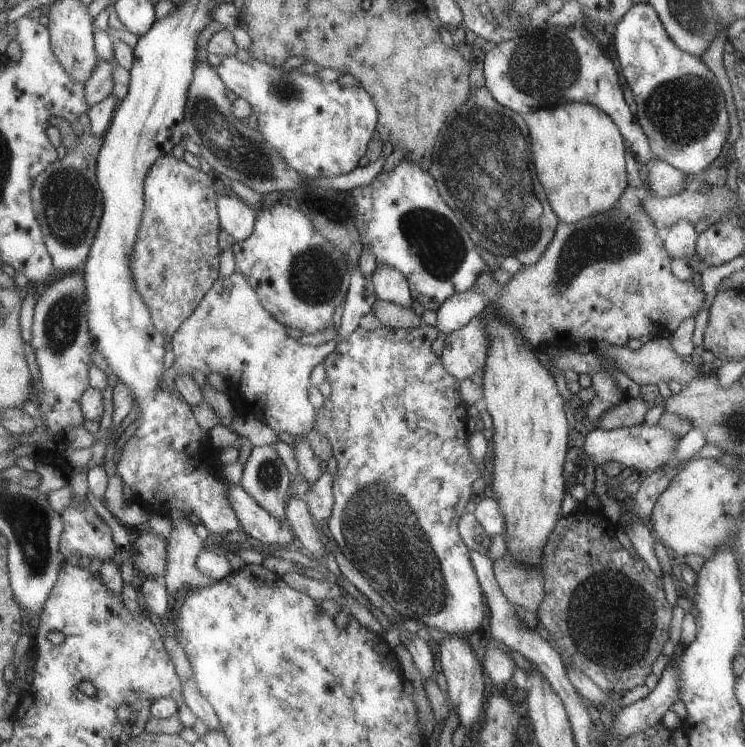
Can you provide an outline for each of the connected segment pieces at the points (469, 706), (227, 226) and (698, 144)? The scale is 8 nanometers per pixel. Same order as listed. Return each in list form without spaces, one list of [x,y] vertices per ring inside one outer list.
[[[449,636],[449,638],[441,642],[439,648],[440,660],[443,676],[447,687],[445,690],[446,704],[449,712],[457,716],[459,724],[467,730],[471,728],[471,722],[475,722],[479,718],[481,712],[481,698],[483,698],[483,690],[485,690],[485,678],[483,678],[482,666],[475,660],[469,644],[465,640],[461,640],[460,636]]]
[[[219,196],[219,222],[223,230],[234,241],[245,240],[253,230],[253,224],[263,209],[260,206],[251,207],[236,196]]]
[[[649,3],[631,6],[622,20],[615,24],[613,37],[621,76],[625,77],[627,87],[633,93],[637,106],[635,114],[639,114],[639,126],[643,126],[643,134],[651,138],[653,156],[685,175],[687,172],[703,170],[711,160],[716,160],[715,156],[721,152],[721,146],[727,138],[727,112],[715,76],[705,68],[698,56],[681,51],[675,46],[666,34],[658,12]]]

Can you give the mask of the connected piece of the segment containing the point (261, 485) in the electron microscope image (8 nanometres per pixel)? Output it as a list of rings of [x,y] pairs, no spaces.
[[[271,444],[253,446],[243,464],[243,474],[239,485],[258,503],[259,507],[267,510],[267,514],[283,520],[286,518],[286,491],[294,480],[291,472],[287,471],[278,450]]]

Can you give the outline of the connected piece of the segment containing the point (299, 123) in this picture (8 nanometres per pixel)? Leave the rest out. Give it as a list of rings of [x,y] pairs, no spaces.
[[[234,56],[231,57],[223,57],[221,59],[221,64],[215,67],[215,72],[217,72],[217,76],[221,78],[221,82],[225,84],[225,89],[231,90],[236,97],[241,98],[243,100],[247,100],[249,102],[249,106],[252,108],[253,114],[257,118],[257,129],[259,134],[263,136],[263,140],[265,140],[265,144],[269,144],[279,156],[281,156],[281,160],[291,168],[291,170],[295,170],[297,174],[301,172],[300,176],[305,178],[319,178],[319,177],[335,177],[346,175],[352,170],[354,170],[358,166],[358,161],[362,156],[366,155],[366,147],[369,145],[371,138],[374,135],[375,130],[375,120],[377,119],[377,112],[375,110],[375,106],[373,106],[374,100],[371,99],[371,96],[363,90],[362,87],[355,88],[355,86],[341,86],[338,81],[329,82],[329,83],[321,83],[315,76],[309,74],[303,74],[298,68],[286,68],[285,65],[282,66],[272,66],[269,62],[259,61],[256,59],[249,59],[247,62],[239,62],[236,60]]]

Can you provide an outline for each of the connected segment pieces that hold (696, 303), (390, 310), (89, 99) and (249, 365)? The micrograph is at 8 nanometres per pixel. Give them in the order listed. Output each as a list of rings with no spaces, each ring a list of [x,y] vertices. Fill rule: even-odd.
[[[627,186],[613,210],[583,218],[573,224],[558,222],[555,238],[547,246],[538,262],[524,265],[523,270],[511,274],[499,295],[484,306],[463,328],[447,334],[439,358],[447,374],[459,382],[471,378],[477,370],[486,368],[491,338],[487,336],[487,318],[501,318],[519,332],[531,350],[585,348],[597,342],[617,347],[626,346],[631,339],[654,336],[663,328],[672,332],[688,317],[695,317],[705,300],[701,285],[696,288],[691,280],[681,282],[670,270],[670,258],[663,248],[663,234],[658,233],[651,218],[643,212],[640,192]]]
[[[380,299],[373,300],[368,312],[372,312],[383,327],[399,329],[422,326],[421,317],[417,316],[412,308],[403,308]]]
[[[99,58],[94,72],[83,83],[83,100],[85,100],[87,106],[94,106],[113,93],[113,71],[116,66],[115,60],[102,60]]]
[[[233,272],[210,287],[198,309],[170,337],[171,354],[167,374],[174,379],[177,374],[192,374],[197,370],[205,376],[210,373],[225,376],[226,394],[231,396],[237,416],[251,414],[251,418],[269,426],[273,432],[286,432],[294,437],[306,436],[315,428],[315,412],[307,400],[309,372],[315,364],[321,363],[325,356],[330,355],[337,343],[330,341],[323,345],[306,346],[287,336],[285,329],[286,327],[262,306],[257,292],[247,282],[246,276]]]

